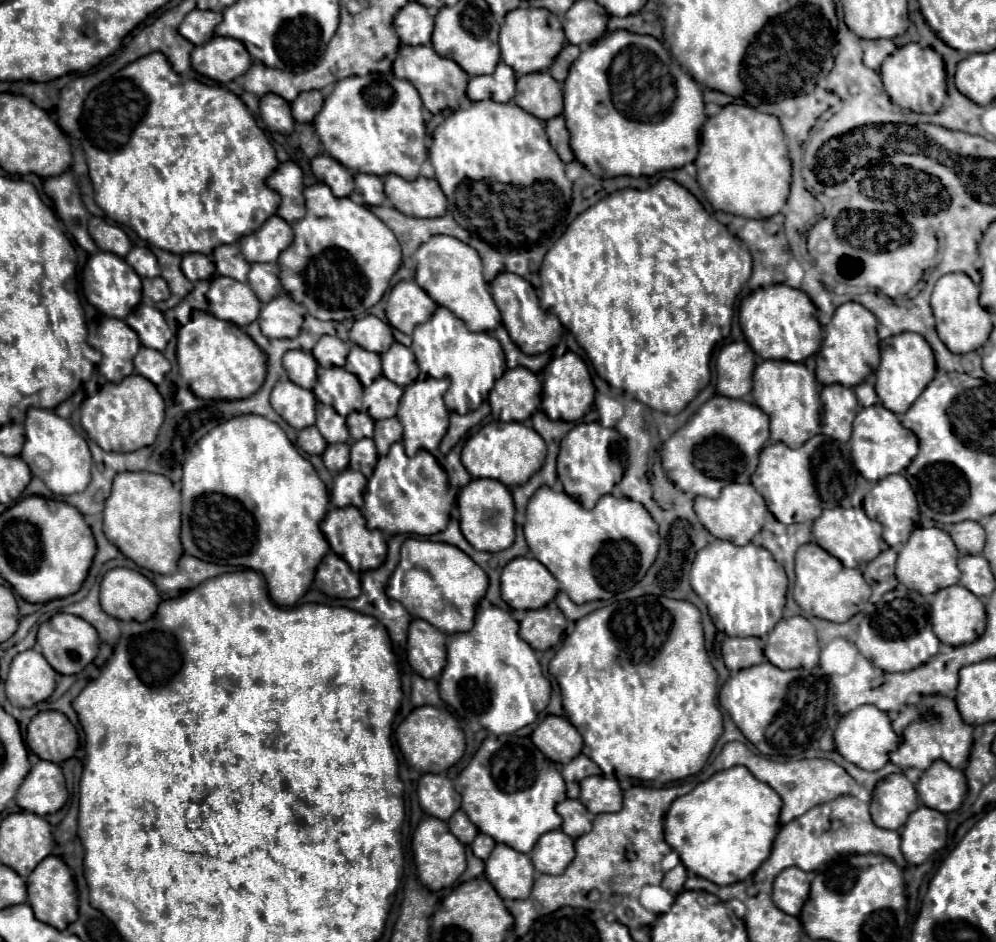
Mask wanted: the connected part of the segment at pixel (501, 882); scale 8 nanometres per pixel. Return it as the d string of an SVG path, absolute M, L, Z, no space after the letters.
M499 843L485 861L485 875L503 899L527 899L531 895L535 869L525 853Z

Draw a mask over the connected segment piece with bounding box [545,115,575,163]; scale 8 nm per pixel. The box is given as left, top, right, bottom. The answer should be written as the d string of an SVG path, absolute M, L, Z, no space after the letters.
M561 115L553 117L551 121L545 123L545 129L547 129L549 141L551 141L553 149L559 153L561 161L563 163L573 161L575 155L571 153L571 147L569 147L569 133L567 133L567 127L565 127L565 119Z

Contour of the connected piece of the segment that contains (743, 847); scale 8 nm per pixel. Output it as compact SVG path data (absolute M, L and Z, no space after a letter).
M731 767L715 773L707 781L699 783L691 793L677 797L665 815L665 841L673 851L679 853L681 863L695 875L715 883L731 885L743 881L759 869L759 865L769 857L773 839L779 831L779 811L781 797L763 781L755 779L747 767Z

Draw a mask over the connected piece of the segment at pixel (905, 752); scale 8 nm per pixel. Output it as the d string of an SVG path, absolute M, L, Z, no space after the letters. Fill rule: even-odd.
M927 695L923 697L917 705L909 705L905 707L899 717L893 721L895 729L899 729L901 733L901 745L895 753L891 753L891 763L899 765L901 769L921 769L925 771L933 761L937 761L939 757L943 761L947 761L951 767L963 767L967 757L969 757L969 749L973 743L973 727L967 725L957 707L955 701L943 695ZM899 721L909 721L903 729L897 727Z

